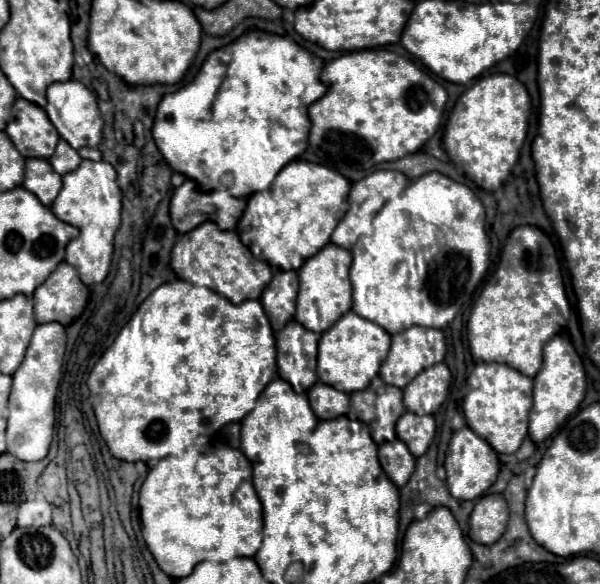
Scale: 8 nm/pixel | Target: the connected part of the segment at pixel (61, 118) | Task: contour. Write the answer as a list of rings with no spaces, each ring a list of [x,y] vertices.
[[[68,80],[68,82],[56,82],[46,91],[47,105],[45,111],[54,124],[60,137],[66,140],[72,148],[82,148],[82,146],[98,146],[102,140],[102,114],[98,110],[98,102],[94,94],[78,80]]]

